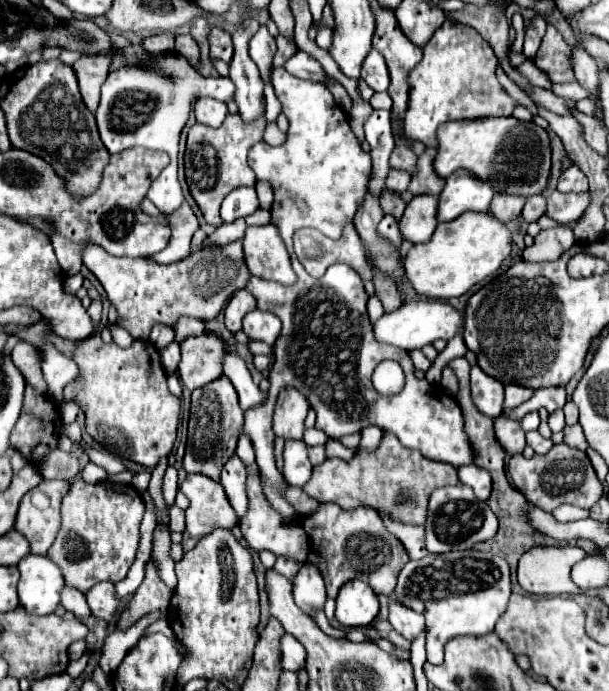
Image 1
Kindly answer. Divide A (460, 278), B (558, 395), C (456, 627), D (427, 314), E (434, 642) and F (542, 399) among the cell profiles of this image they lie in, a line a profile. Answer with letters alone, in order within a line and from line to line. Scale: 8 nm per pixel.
A
B F
C E
D

